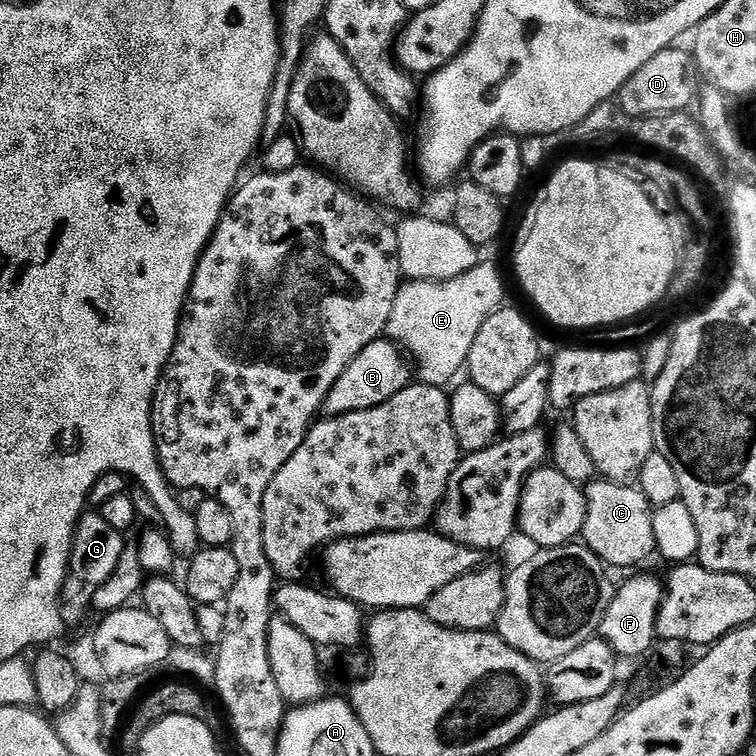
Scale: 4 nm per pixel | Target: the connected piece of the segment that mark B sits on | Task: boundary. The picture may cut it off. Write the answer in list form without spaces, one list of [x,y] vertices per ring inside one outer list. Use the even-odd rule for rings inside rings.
[[[387,338],[375,340],[358,354],[358,358],[354,358],[354,362],[350,362],[350,366],[346,366],[346,370],[342,370],[342,378],[330,386],[330,394],[326,394],[324,399],[323,415],[341,416],[354,410],[370,410],[374,406],[382,406],[382,402],[390,402],[394,394],[408,387],[413,380],[414,372],[405,353]]]

